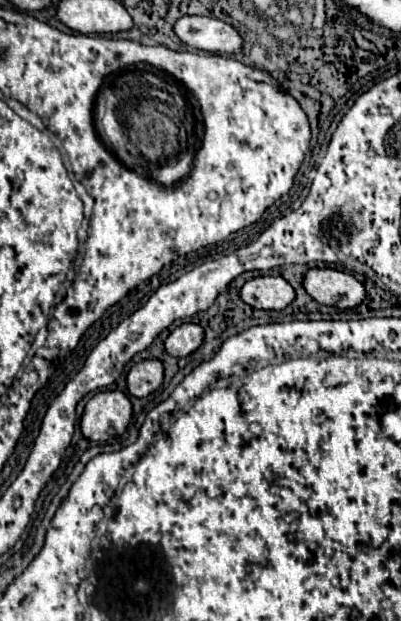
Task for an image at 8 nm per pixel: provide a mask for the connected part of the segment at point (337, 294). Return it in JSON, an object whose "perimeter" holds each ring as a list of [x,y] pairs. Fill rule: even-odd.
{"perimeter":[[[330,267],[308,269],[304,275],[304,289],[314,301],[322,305],[334,305],[340,309],[360,305],[366,295],[364,285],[360,281],[356,281],[344,271]]]}

